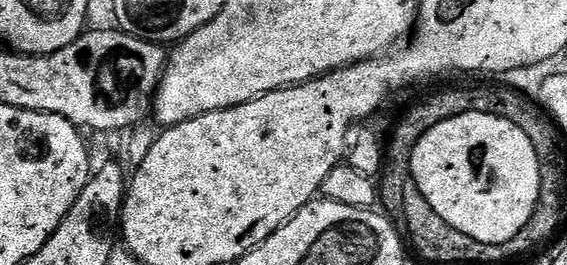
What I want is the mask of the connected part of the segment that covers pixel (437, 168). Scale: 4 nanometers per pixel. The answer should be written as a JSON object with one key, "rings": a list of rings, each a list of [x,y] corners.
{"rings":[[[463,113],[454,119],[446,119],[416,144],[411,146],[412,177],[411,184],[418,187],[418,191],[442,215],[454,231],[462,231],[462,235],[470,235],[477,246],[501,245],[514,239],[530,223],[536,210],[536,204],[542,192],[540,186],[540,168],[542,162],[536,153],[536,145],[510,119],[500,117],[497,113]]]}

